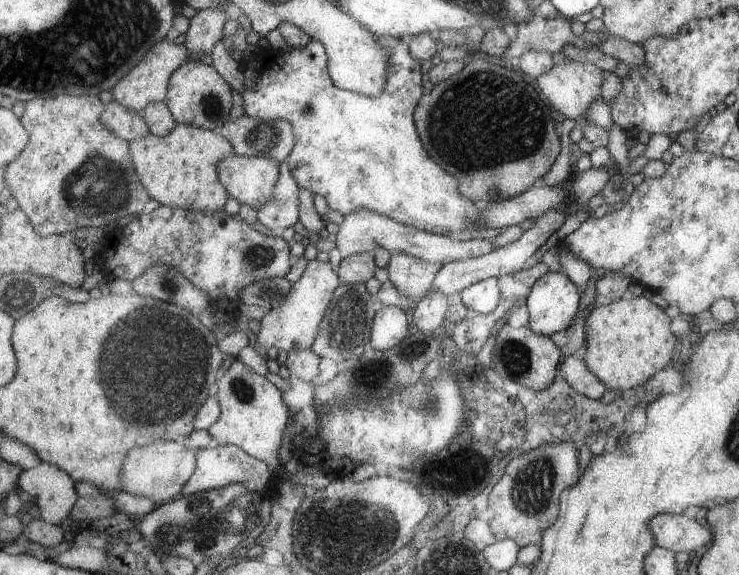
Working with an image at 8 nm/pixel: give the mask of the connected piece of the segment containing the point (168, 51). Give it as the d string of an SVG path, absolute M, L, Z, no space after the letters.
M165 38L165 40L155 44L144 58L113 86L113 90L111 90L112 100L118 102L119 106L138 113L141 113L149 103L164 102L169 79L176 68L179 68L186 60L187 52L184 46L175 40L171 41Z

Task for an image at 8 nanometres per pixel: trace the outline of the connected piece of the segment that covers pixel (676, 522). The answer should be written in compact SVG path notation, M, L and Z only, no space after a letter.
M671 513L653 516L653 520L649 520L649 530L658 547L674 553L681 551L692 555L712 539L709 530L699 526L694 519Z

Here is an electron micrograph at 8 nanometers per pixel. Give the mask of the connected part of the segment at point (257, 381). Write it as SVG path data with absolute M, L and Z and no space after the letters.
M235 358L225 374L217 379L214 394L220 413L206 428L214 444L236 446L264 462L267 468L277 468L277 448L281 444L281 432L287 426L287 407L281 402L281 392L275 392L275 386L266 376L258 375Z

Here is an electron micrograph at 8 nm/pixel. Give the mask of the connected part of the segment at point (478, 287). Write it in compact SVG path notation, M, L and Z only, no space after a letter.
M487 277L466 286L459 292L460 303L467 309L481 314L490 313L499 302L497 277Z

